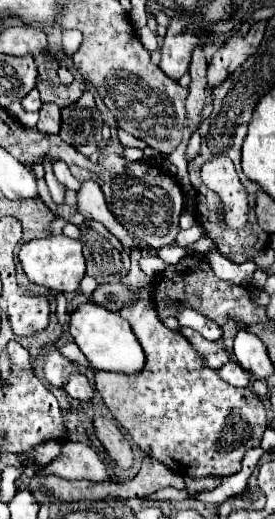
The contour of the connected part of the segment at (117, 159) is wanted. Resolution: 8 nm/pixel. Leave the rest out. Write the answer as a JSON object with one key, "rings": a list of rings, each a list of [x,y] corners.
{"rings":[[[107,155],[95,173],[95,181],[105,193],[105,201],[115,219],[139,241],[151,247],[173,245],[179,233],[179,215],[185,207],[181,185],[161,169],[161,165],[145,161],[127,161],[123,155]]]}

